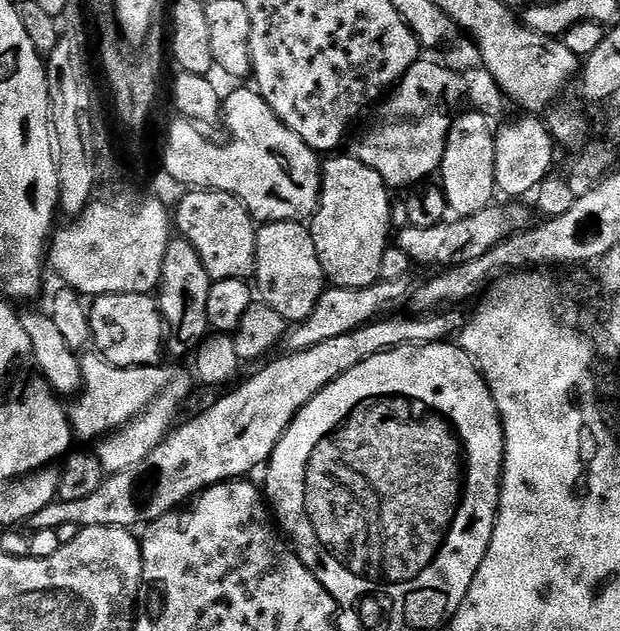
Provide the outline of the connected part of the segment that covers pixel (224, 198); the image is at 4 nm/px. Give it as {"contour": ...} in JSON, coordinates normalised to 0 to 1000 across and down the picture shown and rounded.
{"contour":[[[306,301],[302,311],[287,323],[287,331],[279,331],[277,355],[285,372],[303,382],[323,403],[323,415],[329,428],[335,428],[340,445],[348,444],[394,444],[402,445],[410,434],[413,417],[413,377],[416,361],[403,334],[389,323],[382,311],[371,304],[340,304],[337,301]]]}

